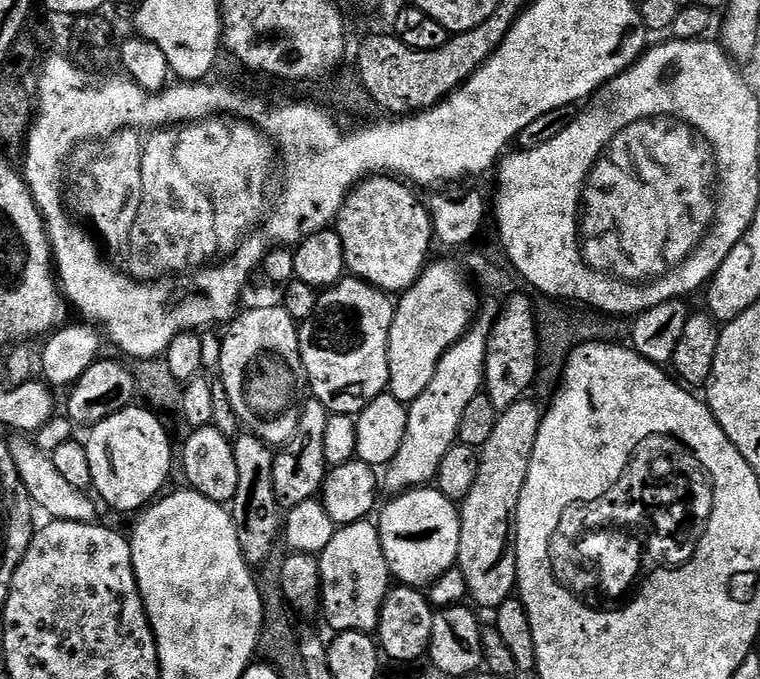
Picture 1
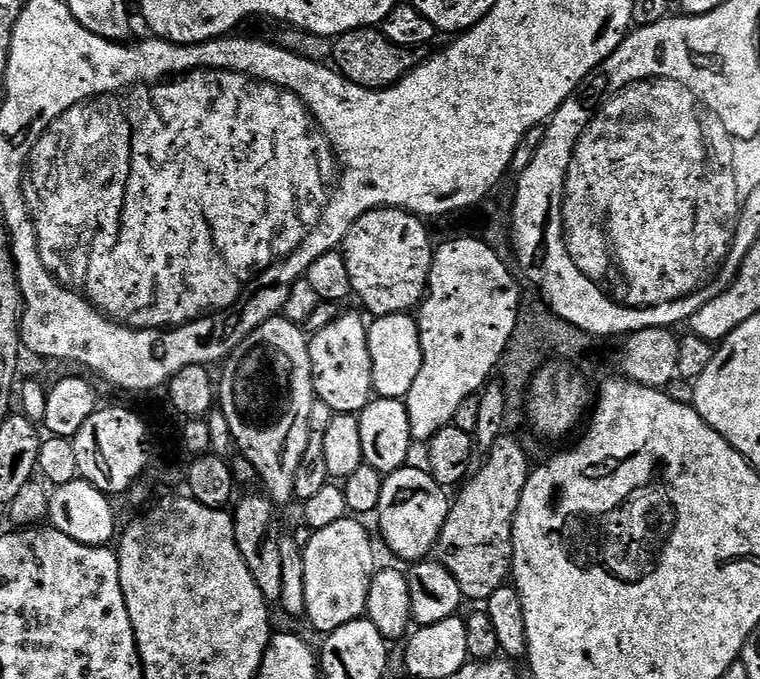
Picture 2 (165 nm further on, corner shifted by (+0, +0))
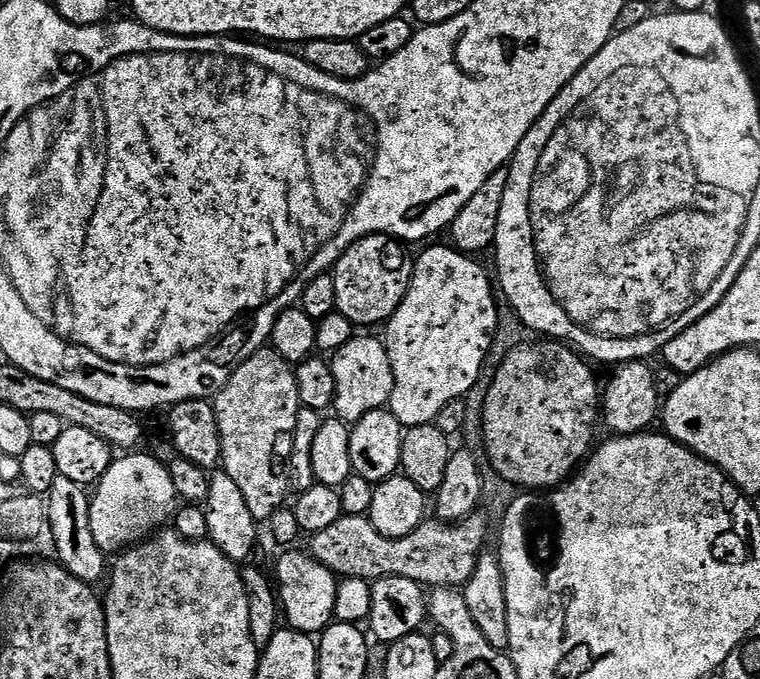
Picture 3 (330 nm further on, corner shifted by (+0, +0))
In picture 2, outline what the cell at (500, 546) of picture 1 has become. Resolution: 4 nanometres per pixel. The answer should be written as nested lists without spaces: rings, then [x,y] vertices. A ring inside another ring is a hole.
[[[512,434],[501,435],[500,439],[494,442],[494,446],[487,449],[488,461],[481,468],[479,465],[475,469],[471,479],[459,489],[460,497],[457,500],[455,497],[451,501],[448,517],[442,526],[440,541],[435,547],[439,562],[444,564],[446,570],[457,579],[463,599],[468,602],[470,600],[488,601],[494,594],[494,590],[505,587],[512,570],[512,527],[519,499],[522,498],[522,490],[526,490],[530,459],[525,452],[525,445],[508,435]]]

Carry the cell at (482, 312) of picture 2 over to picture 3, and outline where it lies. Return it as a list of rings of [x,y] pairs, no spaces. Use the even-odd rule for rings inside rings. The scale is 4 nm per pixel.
[[[436,244],[420,257],[417,255],[406,298],[402,298],[398,310],[386,322],[386,347],[394,370],[394,390],[387,407],[405,429],[436,421],[446,405],[464,398],[478,380],[484,354],[490,350],[496,330],[496,302],[493,281],[490,276],[488,281],[483,266],[476,260],[479,259],[444,244]]]

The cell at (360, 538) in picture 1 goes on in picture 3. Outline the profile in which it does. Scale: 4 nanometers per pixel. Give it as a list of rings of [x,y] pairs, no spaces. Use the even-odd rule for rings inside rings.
[[[284,550],[280,561],[276,564],[274,580],[278,585],[278,600],[282,605],[283,615],[288,616],[287,623],[297,630],[309,634],[319,634],[333,623],[337,615],[336,601],[338,599],[338,576],[315,556],[304,552]],[[280,583],[280,584],[279,584]]]

